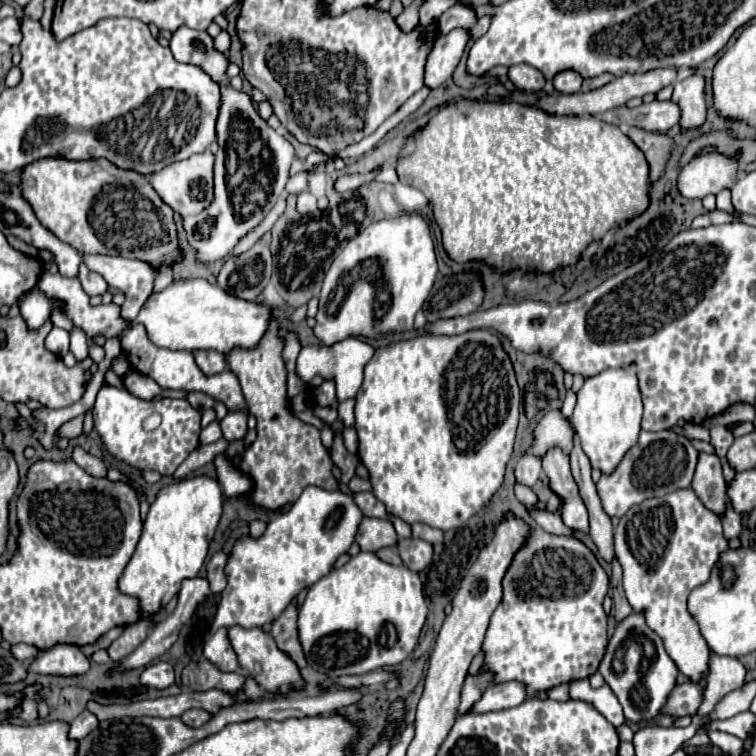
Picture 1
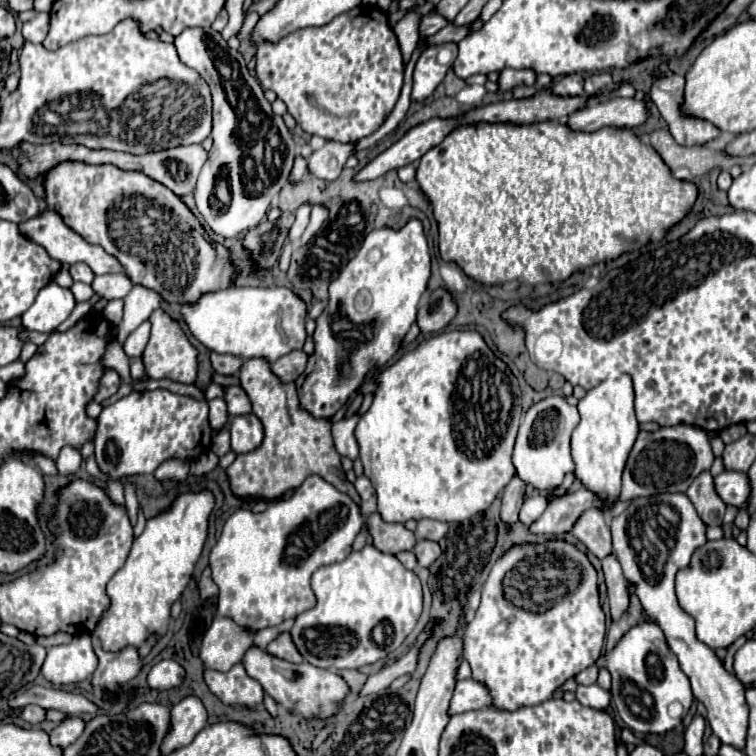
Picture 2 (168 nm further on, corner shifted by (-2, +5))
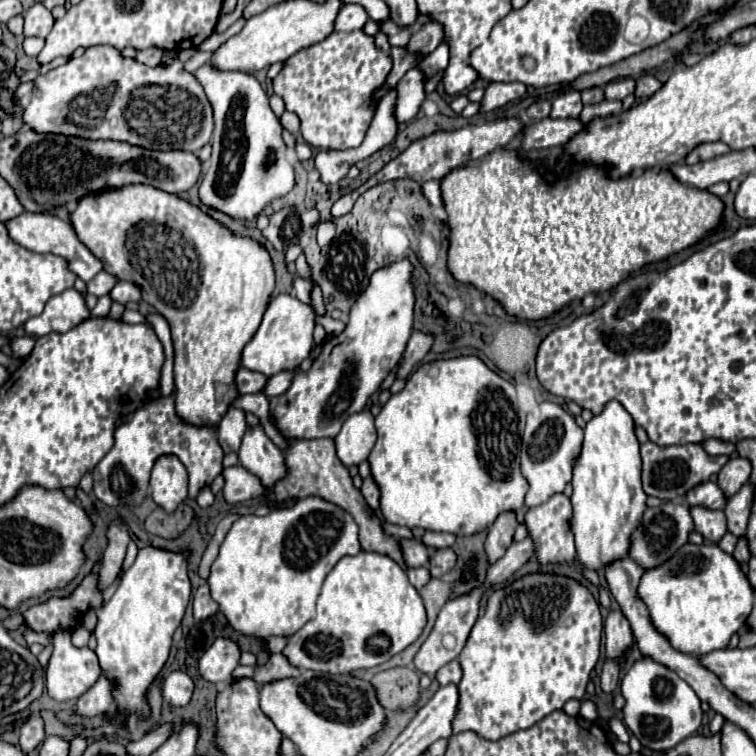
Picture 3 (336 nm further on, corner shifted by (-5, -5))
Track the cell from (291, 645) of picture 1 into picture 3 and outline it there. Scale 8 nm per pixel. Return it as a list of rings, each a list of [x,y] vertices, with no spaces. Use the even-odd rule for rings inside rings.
[[[273,653],[271,659],[259,667],[257,675],[255,675],[255,683],[261,687],[265,683],[277,681],[277,679],[287,679],[287,677],[297,677],[299,669],[293,667],[281,653]]]

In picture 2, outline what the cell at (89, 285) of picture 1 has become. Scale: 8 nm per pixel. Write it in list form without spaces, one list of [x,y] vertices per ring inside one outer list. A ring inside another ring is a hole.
[[[98,275],[92,281],[92,289],[102,295],[106,301],[112,299],[124,299],[128,295],[128,291],[132,289],[132,281],[126,275]]]

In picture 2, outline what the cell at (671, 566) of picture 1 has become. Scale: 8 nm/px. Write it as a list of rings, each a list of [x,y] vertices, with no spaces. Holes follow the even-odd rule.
[[[660,493],[634,499],[622,515],[612,519],[610,531],[614,553],[620,559],[626,581],[634,585],[634,593],[638,595],[644,613],[664,631],[668,647],[676,653],[680,669],[692,683],[694,697],[708,709],[708,721],[714,735],[718,735],[722,743],[744,749],[750,715],[744,695],[746,687],[734,677],[734,673],[726,671],[714,649],[698,641],[694,619],[678,605],[674,593],[674,577],[678,569],[686,569],[694,551],[708,541],[706,523],[698,517],[686,493]]]

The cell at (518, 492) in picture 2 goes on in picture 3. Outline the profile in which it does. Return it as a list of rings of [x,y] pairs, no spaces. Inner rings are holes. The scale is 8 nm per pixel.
[[[501,513],[497,517],[497,521],[489,527],[489,535],[485,539],[485,553],[487,553],[487,563],[493,565],[497,563],[507,547],[513,541],[513,533],[515,533],[515,513]]]

